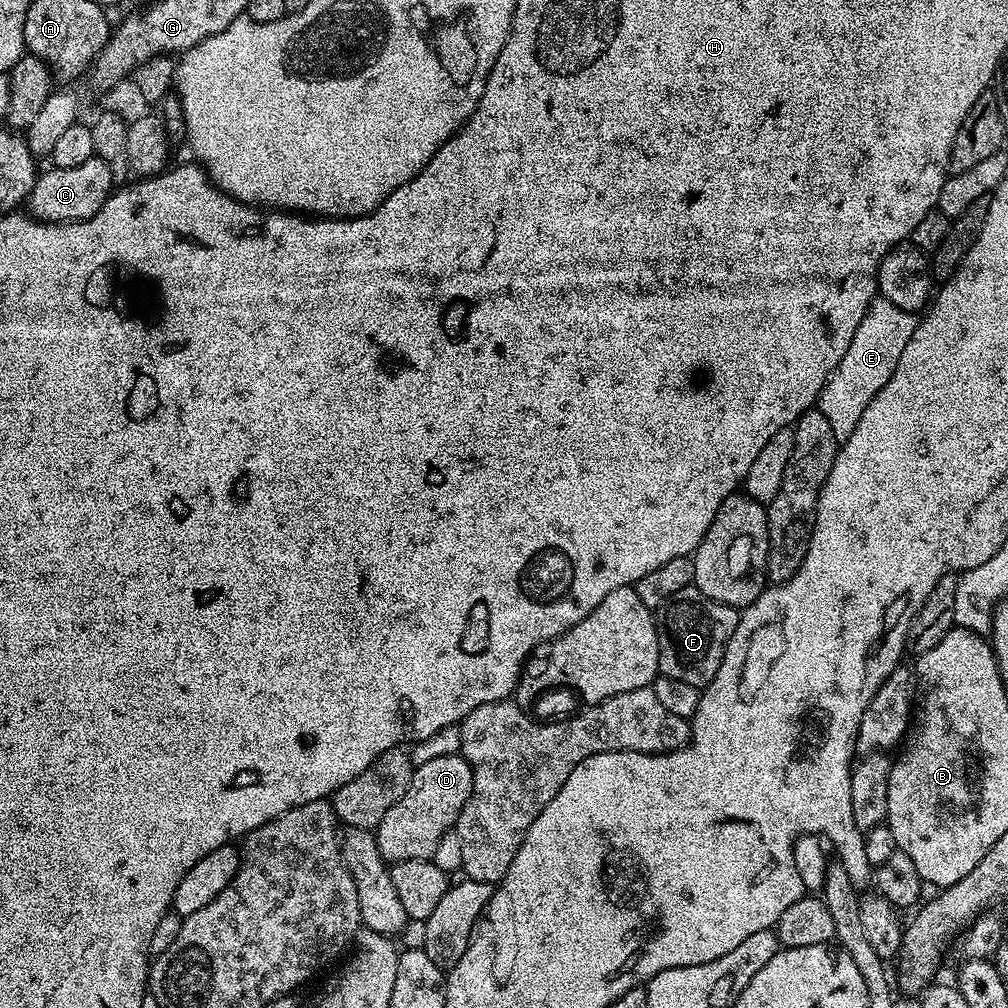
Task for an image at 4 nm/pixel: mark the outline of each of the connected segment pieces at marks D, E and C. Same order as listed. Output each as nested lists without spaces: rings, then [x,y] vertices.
[[[459,754],[430,758],[430,762],[415,765],[406,794],[386,810],[386,818],[382,818],[374,830],[384,861],[393,865],[403,860],[430,860],[442,834],[455,829],[456,820],[462,814],[462,806],[466,806],[473,786],[472,768]]]
[[[883,298],[870,302],[868,313],[862,322],[858,322],[854,338],[850,338],[846,354],[842,354],[842,362],[838,362],[820,392],[819,410],[826,414],[826,422],[830,422],[830,430],[834,430],[837,441],[842,442],[854,430],[854,426],[858,426],[862,410],[866,410],[874,394],[878,394],[878,390],[890,382],[890,374],[894,374],[894,366],[898,366],[898,358],[902,358],[902,350],[906,350],[906,342],[910,342],[910,334],[914,334],[917,323],[913,313],[898,310],[894,302]]]
[[[95,154],[86,162],[82,162],[82,166],[74,166],[73,168],[49,167],[47,171],[41,171],[37,175],[32,192],[27,198],[26,208],[35,219],[46,220],[49,224],[68,224],[71,220],[89,220],[94,214],[98,214],[98,210],[102,210],[102,206],[114,191],[112,165],[102,162]]]

